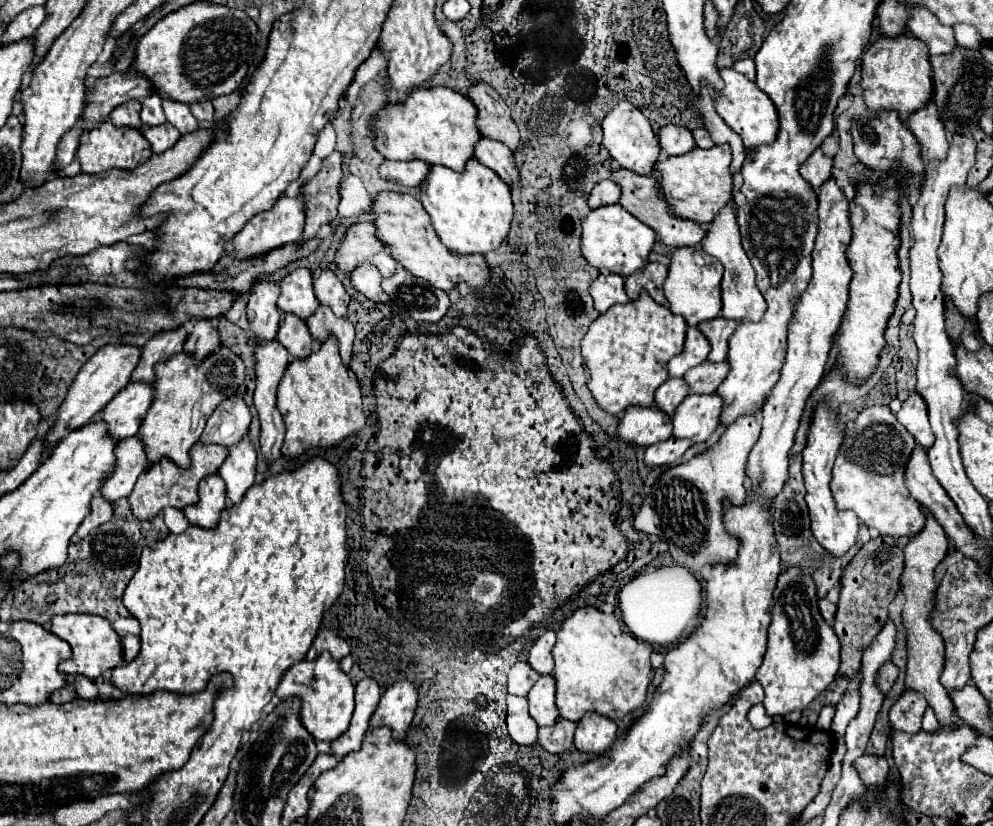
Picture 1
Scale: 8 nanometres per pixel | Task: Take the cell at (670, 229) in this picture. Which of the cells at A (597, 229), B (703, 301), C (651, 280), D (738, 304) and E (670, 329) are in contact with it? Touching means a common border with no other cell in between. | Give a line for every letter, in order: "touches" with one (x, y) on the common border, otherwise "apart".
A: touches (638, 219)
B: touches (686, 246)
C: apart
D: touches (703, 236)
E: apart

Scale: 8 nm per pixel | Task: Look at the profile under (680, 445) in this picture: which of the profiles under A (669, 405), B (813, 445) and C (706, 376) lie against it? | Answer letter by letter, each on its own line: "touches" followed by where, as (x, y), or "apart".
A: apart
B: apart
C: apart

